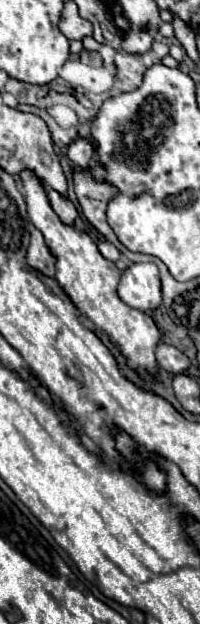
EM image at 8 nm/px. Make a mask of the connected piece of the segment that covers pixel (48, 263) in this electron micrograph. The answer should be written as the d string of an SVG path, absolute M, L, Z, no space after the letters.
M38 229L32 231L32 241L30 241L30 247L28 247L26 261L28 261L30 267L34 267L36 271L40 271L46 277L56 275L56 259L52 255L50 247L44 241L44 235Z

